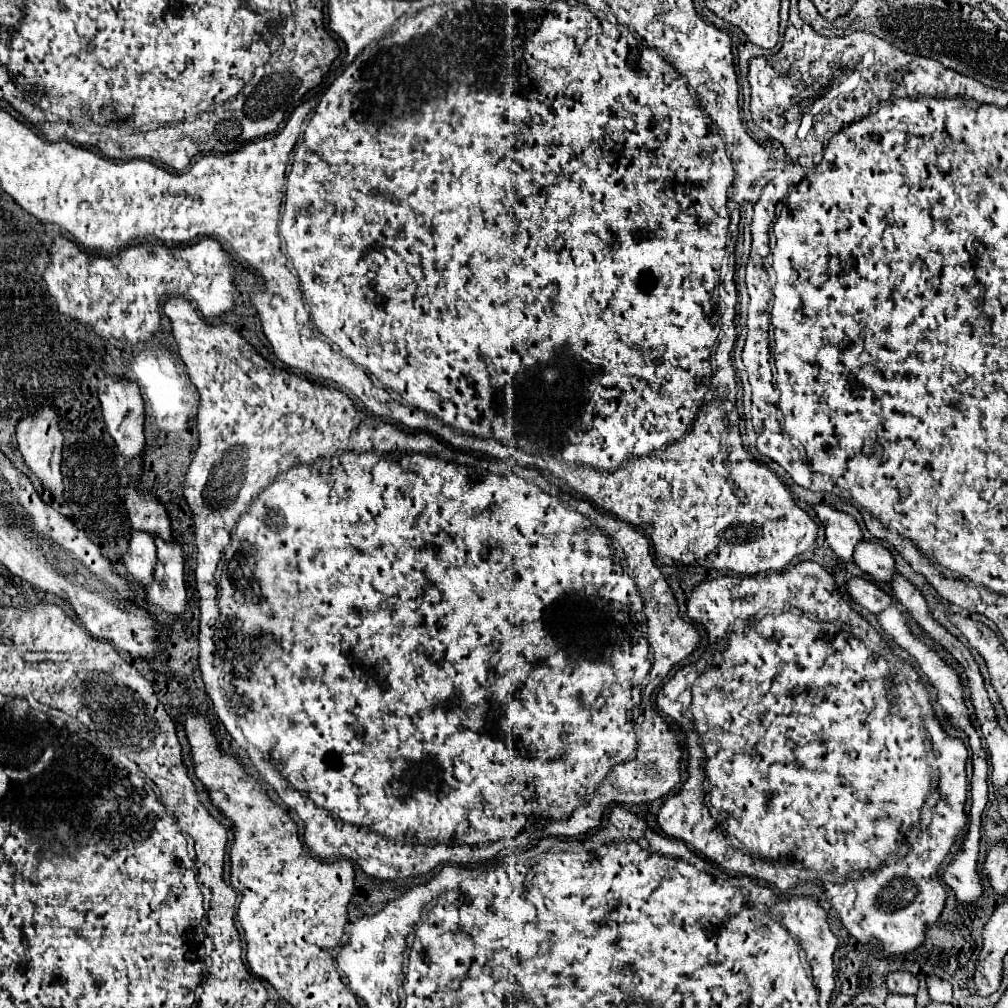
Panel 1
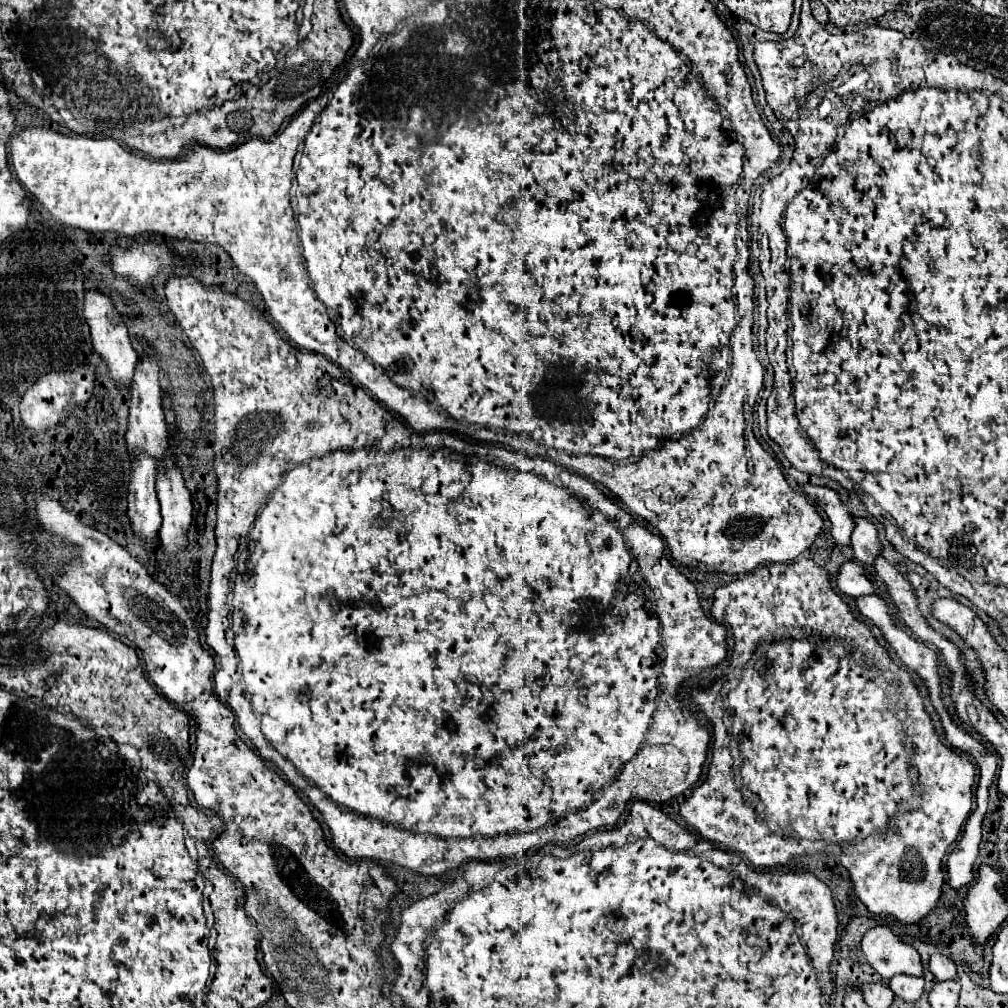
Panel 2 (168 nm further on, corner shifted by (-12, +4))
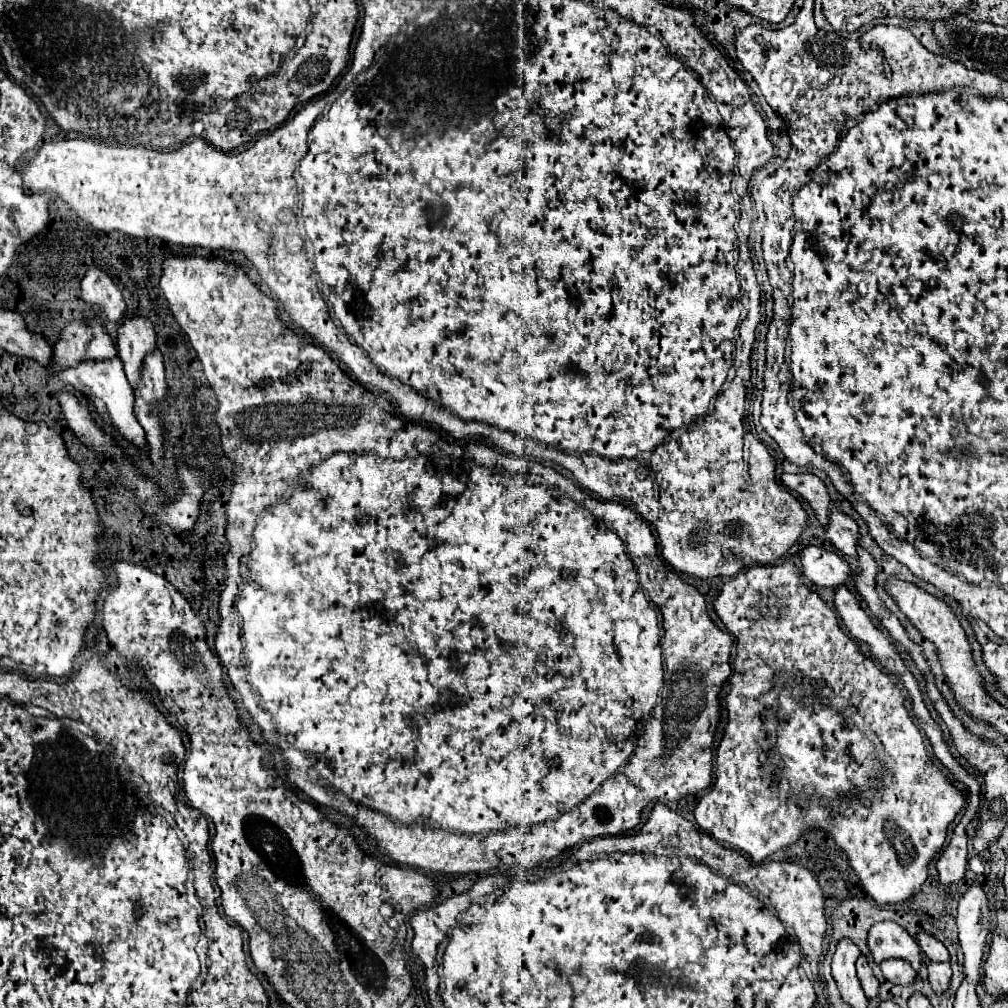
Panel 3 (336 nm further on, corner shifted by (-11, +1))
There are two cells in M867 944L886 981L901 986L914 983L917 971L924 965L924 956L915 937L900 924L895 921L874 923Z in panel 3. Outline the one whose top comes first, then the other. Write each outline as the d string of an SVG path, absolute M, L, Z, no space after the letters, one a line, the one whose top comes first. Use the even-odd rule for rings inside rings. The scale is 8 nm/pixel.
M895 921L874 923L869 931L867 943L876 963L889 958L902 958L910 962L915 971L924 965L924 956L915 937Z
M889 958L879 963L883 977L890 983L901 986L911 985L914 983L917 971L914 970L910 962L902 958Z

